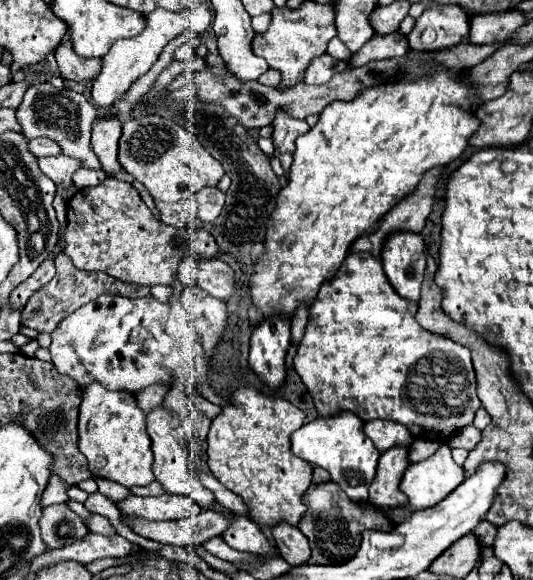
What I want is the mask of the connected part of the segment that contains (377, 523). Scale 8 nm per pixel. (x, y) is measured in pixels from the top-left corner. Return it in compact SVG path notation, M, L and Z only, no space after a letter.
M333 482L311 484L307 490L307 512L299 520L299 530L309 538L311 558L307 564L339 564L355 556L361 540L361 532L367 528L373 530L391 530L393 522L385 516L383 510L375 508L371 502L353 502L343 496L343 490Z

